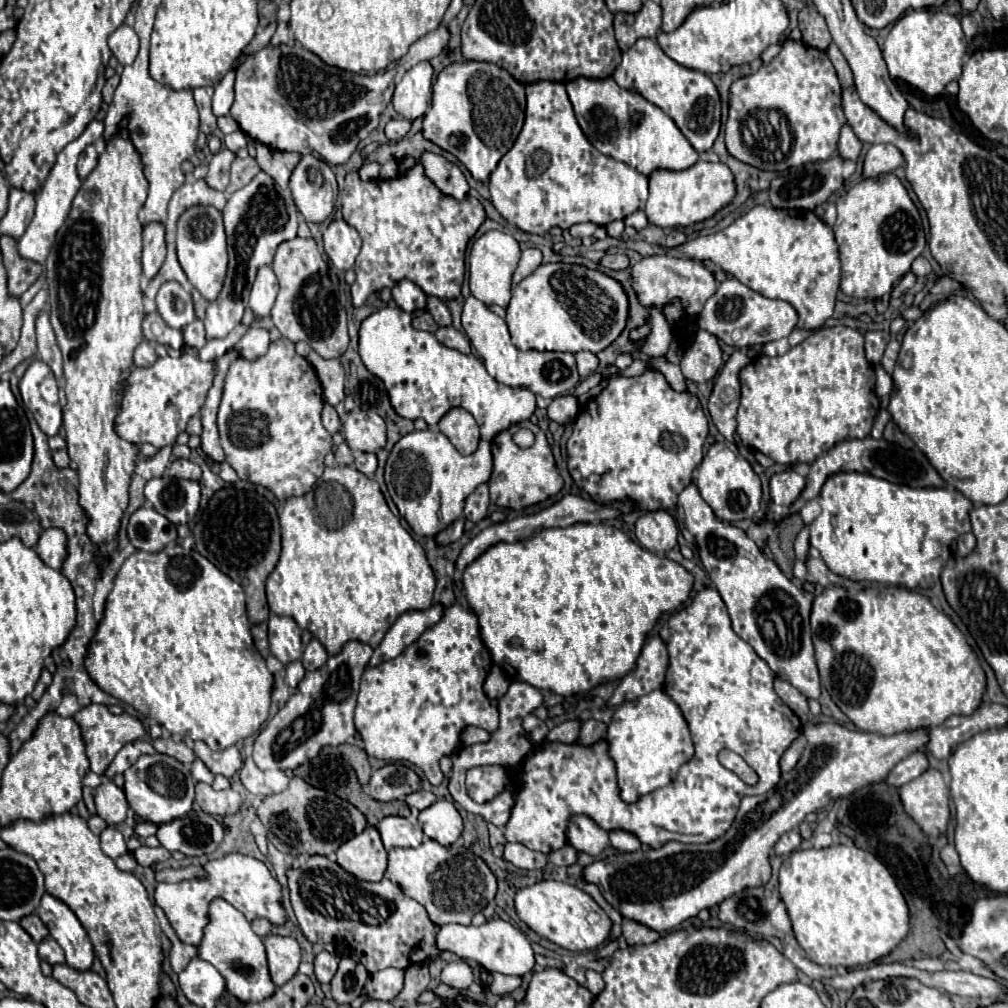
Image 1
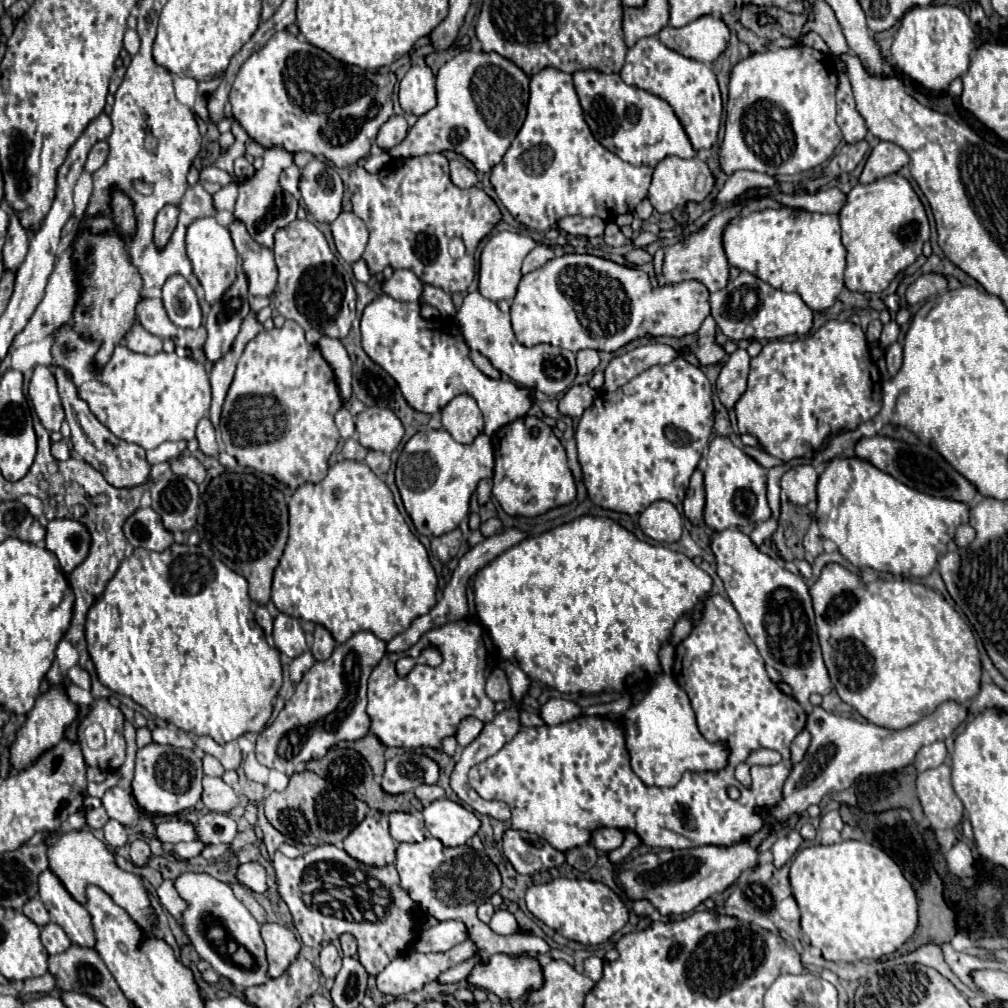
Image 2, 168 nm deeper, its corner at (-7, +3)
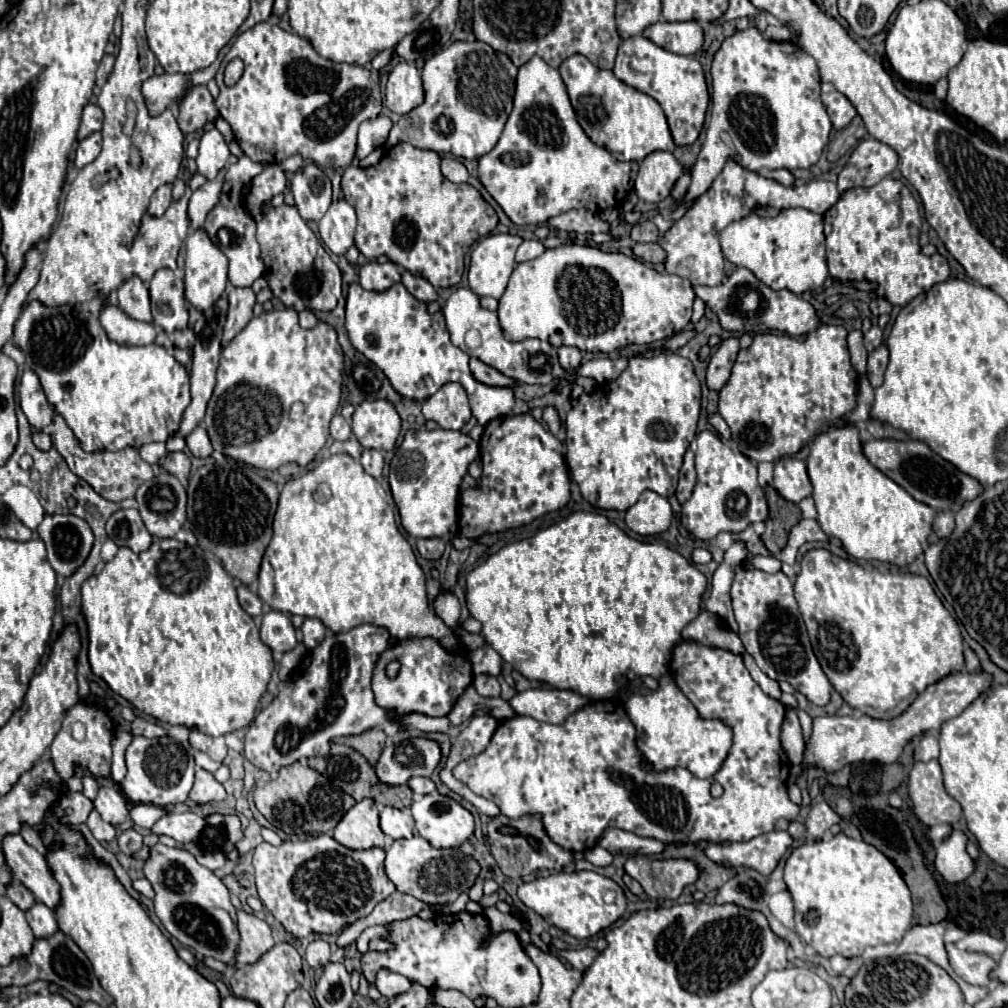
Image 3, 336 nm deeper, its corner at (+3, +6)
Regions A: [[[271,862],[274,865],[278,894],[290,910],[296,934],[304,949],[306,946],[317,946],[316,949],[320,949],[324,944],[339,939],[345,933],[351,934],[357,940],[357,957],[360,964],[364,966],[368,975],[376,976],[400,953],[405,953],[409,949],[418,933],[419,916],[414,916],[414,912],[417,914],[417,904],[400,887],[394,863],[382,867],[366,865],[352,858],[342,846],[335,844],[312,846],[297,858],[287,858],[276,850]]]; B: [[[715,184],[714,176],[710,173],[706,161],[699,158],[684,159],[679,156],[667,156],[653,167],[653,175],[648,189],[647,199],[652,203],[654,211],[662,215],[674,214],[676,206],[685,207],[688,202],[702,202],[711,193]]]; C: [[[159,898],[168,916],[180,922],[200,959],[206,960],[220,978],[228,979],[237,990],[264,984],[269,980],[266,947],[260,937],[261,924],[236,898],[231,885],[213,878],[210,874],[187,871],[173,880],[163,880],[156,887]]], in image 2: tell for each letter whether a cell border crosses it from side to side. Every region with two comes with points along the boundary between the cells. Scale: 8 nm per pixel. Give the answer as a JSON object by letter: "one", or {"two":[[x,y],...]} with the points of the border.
{"A":"one","B":"one","C":{"two":[[173,881],[175,891],[185,904],[185,908],[178,918],[179,920]]}}

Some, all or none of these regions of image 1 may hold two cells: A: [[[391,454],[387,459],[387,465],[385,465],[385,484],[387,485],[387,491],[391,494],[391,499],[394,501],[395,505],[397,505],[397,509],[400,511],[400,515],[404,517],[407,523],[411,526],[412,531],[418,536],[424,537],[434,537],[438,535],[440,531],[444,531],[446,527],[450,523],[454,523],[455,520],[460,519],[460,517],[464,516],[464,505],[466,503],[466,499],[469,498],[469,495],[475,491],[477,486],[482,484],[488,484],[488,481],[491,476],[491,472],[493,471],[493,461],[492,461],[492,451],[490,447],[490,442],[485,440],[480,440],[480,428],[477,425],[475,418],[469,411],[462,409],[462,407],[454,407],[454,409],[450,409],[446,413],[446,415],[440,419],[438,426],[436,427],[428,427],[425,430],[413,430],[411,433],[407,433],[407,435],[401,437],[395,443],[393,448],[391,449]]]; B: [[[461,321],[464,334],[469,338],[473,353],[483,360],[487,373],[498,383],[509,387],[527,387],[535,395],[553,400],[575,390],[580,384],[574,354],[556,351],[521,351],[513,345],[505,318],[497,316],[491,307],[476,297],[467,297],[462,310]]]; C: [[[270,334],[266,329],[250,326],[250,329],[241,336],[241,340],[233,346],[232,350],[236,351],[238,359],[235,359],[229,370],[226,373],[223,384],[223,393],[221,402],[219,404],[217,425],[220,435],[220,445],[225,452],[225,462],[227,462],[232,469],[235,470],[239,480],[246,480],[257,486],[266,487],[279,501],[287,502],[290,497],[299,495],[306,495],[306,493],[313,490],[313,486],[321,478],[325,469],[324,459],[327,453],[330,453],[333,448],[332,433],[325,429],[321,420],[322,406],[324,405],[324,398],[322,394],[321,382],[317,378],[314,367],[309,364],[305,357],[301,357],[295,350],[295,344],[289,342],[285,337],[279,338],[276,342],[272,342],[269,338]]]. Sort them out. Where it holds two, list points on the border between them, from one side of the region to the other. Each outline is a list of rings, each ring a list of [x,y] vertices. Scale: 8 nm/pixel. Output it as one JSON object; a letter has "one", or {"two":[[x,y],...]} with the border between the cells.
{"A":{"two":[[438,426],[437,428],[440,432],[462,454],[472,453],[477,448],[480,440]]},"B":"one","C":{"two":[[272,342],[262,356],[252,361],[241,357],[238,358]]}}

